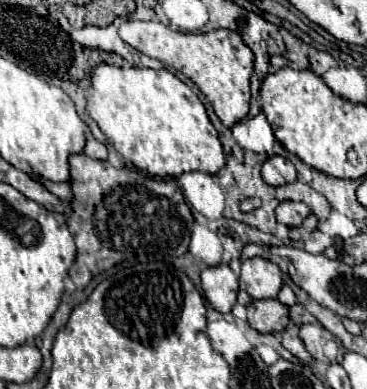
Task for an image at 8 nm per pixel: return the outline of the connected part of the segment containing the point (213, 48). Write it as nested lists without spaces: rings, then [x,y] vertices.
[[[127,20],[119,28],[123,42],[141,54],[155,58],[195,82],[203,96],[211,102],[221,124],[233,128],[249,112],[249,78],[253,74],[253,52],[243,44],[241,36],[231,30],[211,30],[207,34],[175,32],[161,22]]]

